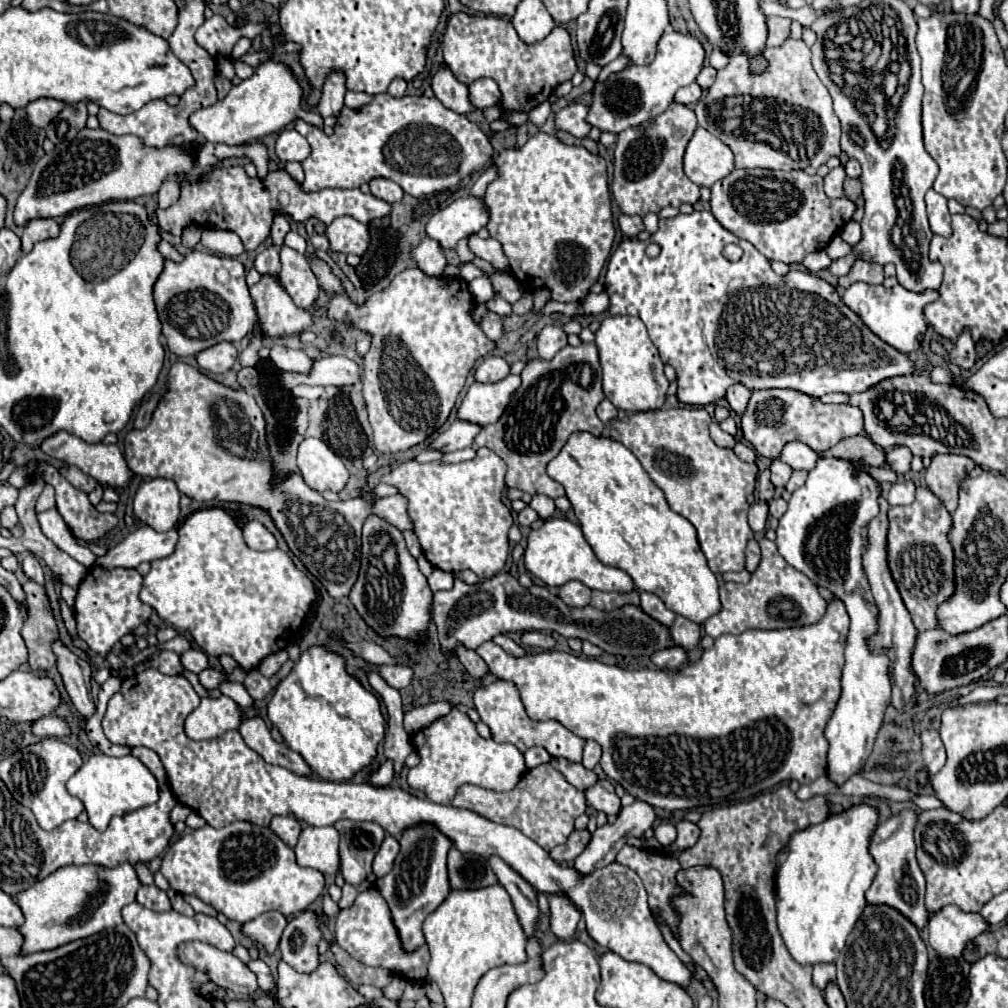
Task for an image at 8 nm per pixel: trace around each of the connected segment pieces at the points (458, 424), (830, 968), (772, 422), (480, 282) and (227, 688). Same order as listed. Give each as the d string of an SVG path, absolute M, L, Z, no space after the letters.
M455 420L445 432L441 432L431 442L431 448L439 448L443 452L453 452L453 450L459 450L459 448L469 448L479 432L481 432L479 424L465 422L465 420Z
M819 964L819 968L813 968L813 984L817 988L823 990L831 982L835 982L835 964Z
M753 390L747 410L741 418L745 440L765 458L779 458L787 442L803 442L813 450L829 450L847 436L863 434L863 414L849 404L823 404L813 396L795 390Z
M479 276L479 278L471 280L471 282L467 282L467 288L469 288L475 302L487 302L495 294L493 284L491 284L491 280L487 276Z
M223 682L223 684L219 686L219 690L221 690L225 696L233 698L239 706L251 706L251 704L253 704L253 698L249 696L249 692L245 690L243 684L237 684L237 682Z

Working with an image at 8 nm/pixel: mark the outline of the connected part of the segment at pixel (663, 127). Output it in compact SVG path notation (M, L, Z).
M673 102L655 120L619 134L615 146L611 192L623 214L657 214L665 206L679 208L681 204L695 204L699 200L699 186L693 184L683 172L683 154L695 128L695 112L683 104Z

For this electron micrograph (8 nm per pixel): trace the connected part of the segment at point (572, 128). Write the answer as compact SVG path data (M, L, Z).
M567 104L555 114L555 128L573 134L575 138L585 138L591 126L585 122L587 106L585 104Z

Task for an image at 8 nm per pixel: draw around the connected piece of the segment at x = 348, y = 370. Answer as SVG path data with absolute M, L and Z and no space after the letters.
M329 356L329 358L315 360L309 374L281 372L279 380L283 380L285 388L293 388L297 384L347 386L347 384L357 384L361 380L361 366L345 356Z

